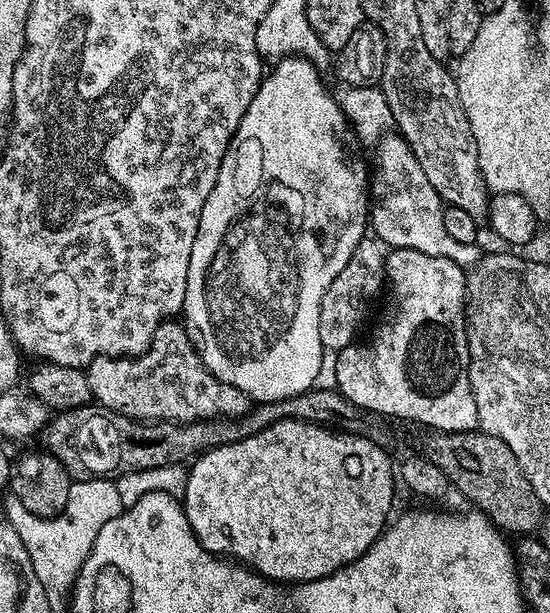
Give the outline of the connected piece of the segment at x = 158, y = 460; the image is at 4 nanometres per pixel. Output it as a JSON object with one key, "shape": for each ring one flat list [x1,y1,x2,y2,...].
{"shape":[[318,387,285,400,257,403,245,416,219,416,213,420,195,420,185,424,177,424,174,420,126,418,93,402,81,408,59,411,49,419,42,440,48,443,45,444,46,451,62,462,69,476,76,480,110,480,125,476,127,472,183,465,212,448,226,446,230,442,242,442,242,438,250,438,250,434,258,434,279,420,305,420,308,424,322,424,336,430,359,433,360,416,361,409,355,408,339,392]]}

